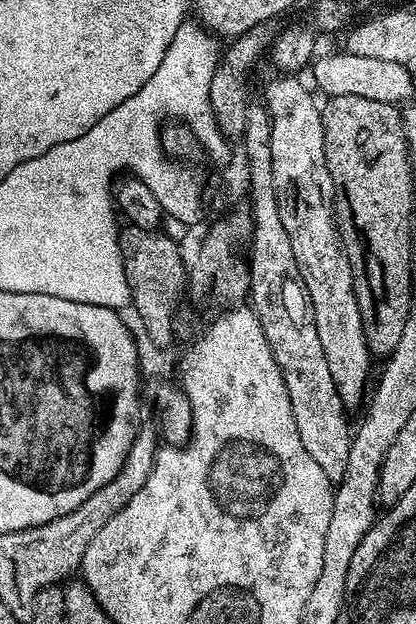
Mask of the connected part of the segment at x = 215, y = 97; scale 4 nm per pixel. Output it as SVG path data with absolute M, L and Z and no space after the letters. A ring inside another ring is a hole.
M264 20L263 23L257 23L243 33L243 35L236 37L230 44L232 44L226 51L222 51L218 59L215 74L212 75L211 90L209 91L209 101L212 104L212 112L216 116L217 125L220 127L221 134L226 139L232 138L240 139L244 135L246 126L246 110L249 105L249 86L247 80L251 74L253 66L260 60L261 56L265 55L272 49L273 43L277 38L279 31L278 23L274 20Z

